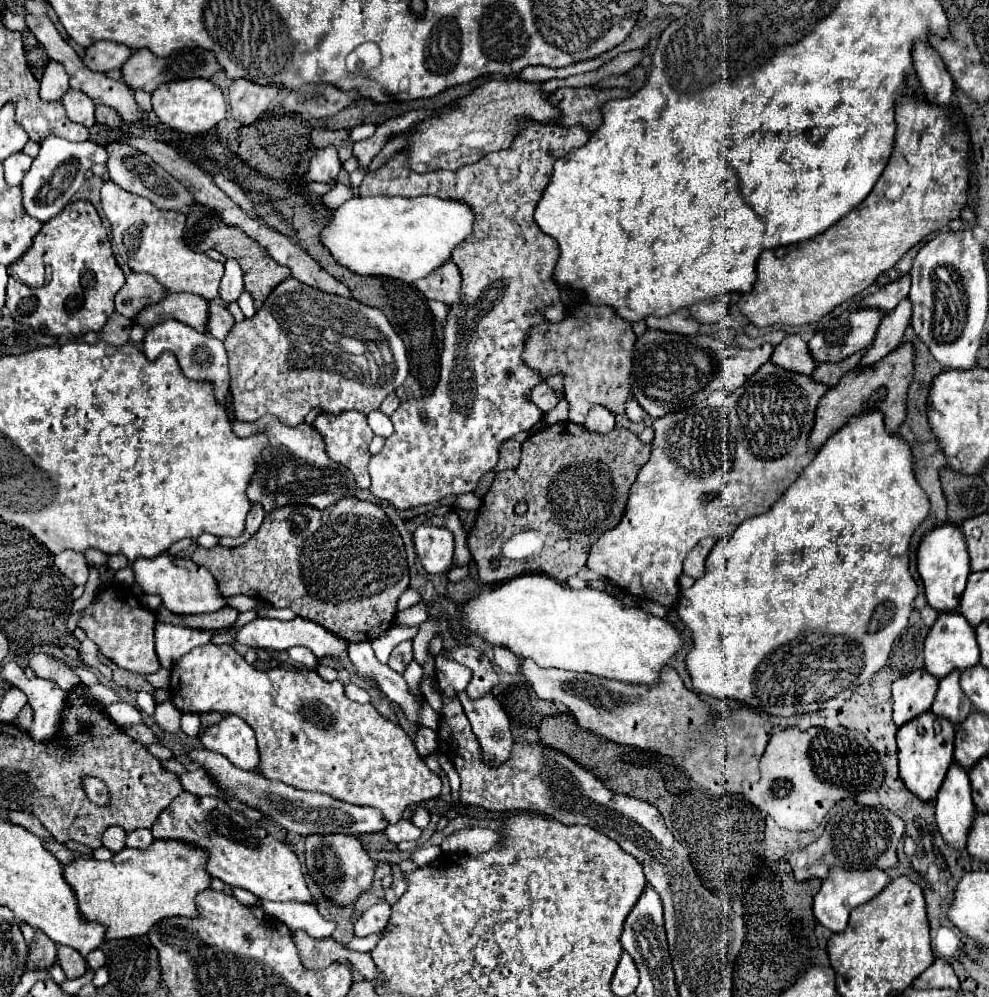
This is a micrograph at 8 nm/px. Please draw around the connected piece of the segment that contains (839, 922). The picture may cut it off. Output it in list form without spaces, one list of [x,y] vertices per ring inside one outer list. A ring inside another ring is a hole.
[[[831,869],[829,875],[823,879],[823,885],[819,889],[819,893],[813,897],[813,913],[815,919],[827,927],[833,933],[841,933],[847,927],[849,921],[849,913],[851,909],[871,901],[873,897],[877,897],[883,887],[889,885],[889,877],[885,871],[879,869],[869,869],[869,871],[845,871],[845,869]]]

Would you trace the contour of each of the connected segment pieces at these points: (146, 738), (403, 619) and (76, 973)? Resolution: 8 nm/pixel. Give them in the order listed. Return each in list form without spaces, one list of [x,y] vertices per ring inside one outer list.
[[[131,725],[131,727],[123,727],[127,735],[135,737],[135,741],[143,743],[143,745],[153,745],[153,743],[161,743],[161,737],[155,735],[147,725]]]
[[[421,601],[421,603],[413,605],[411,609],[405,609],[405,611],[397,613],[397,615],[395,615],[395,623],[397,623],[397,625],[419,627],[427,617],[429,617],[429,607],[427,607],[427,603]]]
[[[57,945],[57,957],[59,957],[59,965],[65,971],[67,979],[77,979],[81,975],[87,973],[87,961],[85,957],[81,957],[75,949],[65,947],[65,945]]]

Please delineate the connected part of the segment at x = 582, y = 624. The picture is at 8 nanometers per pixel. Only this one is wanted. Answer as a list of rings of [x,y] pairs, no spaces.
[[[529,573],[519,575],[503,585],[497,585],[493,591],[483,591],[479,597],[469,599],[461,611],[463,625],[489,641],[491,645],[503,645],[511,649],[519,659],[533,659],[539,667],[557,667],[577,673],[591,673],[597,677],[615,679],[629,685],[647,685],[655,687],[665,665],[677,657],[683,649],[683,637],[679,631],[663,617],[655,617],[641,607],[627,607],[617,597],[607,595],[595,589],[569,589],[559,581],[541,575]]]

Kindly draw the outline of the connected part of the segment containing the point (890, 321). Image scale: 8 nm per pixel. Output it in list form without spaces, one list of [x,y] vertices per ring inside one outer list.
[[[903,299],[891,313],[887,313],[883,317],[877,337],[875,337],[871,349],[861,359],[861,365],[877,363],[885,355],[889,355],[893,349],[897,349],[901,345],[901,337],[903,337],[905,329],[909,327],[909,323],[911,323],[911,301]]]

